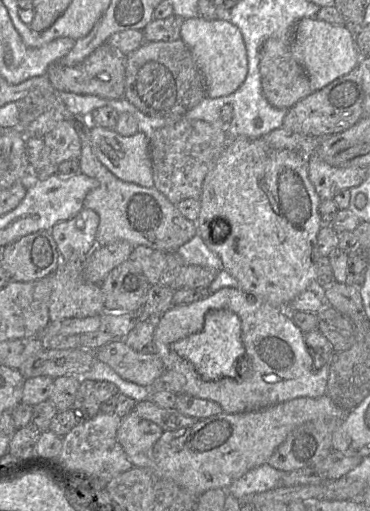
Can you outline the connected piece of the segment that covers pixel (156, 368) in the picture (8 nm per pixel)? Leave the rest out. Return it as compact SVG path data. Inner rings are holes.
M113 339L95 351L96 358L111 367L124 380L150 388L165 372L156 353L141 353L122 339Z

